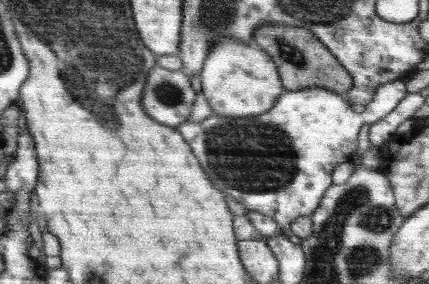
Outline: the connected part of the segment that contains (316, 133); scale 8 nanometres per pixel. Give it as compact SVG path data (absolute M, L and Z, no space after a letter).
M394 80L389 84L381 84L363 112L357 112L343 94L325 90L321 86L304 87L301 90L285 89L281 95L281 104L269 112L269 116L221 116L213 113L207 119L195 123L187 121L176 129L193 144L193 152L197 152L197 160L201 160L201 168L209 172L209 180L221 188L225 195L233 197L249 211L264 213L277 221L280 229L289 234L290 225L301 216L310 217L320 207L325 192L333 186L333 172L341 168L343 162L353 162L357 156L357 148L361 148L361 132L381 120L407 94L405 81Z

